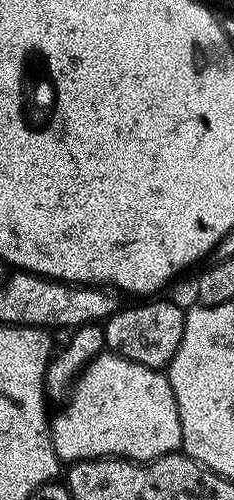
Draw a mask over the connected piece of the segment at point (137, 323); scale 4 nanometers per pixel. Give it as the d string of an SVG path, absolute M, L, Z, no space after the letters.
M149 298L144 302L134 303L137 304L134 308L122 307L121 311L104 321L105 348L139 366L168 369L179 350L179 342L183 342L186 309L180 308L173 300L157 299L161 298Z

